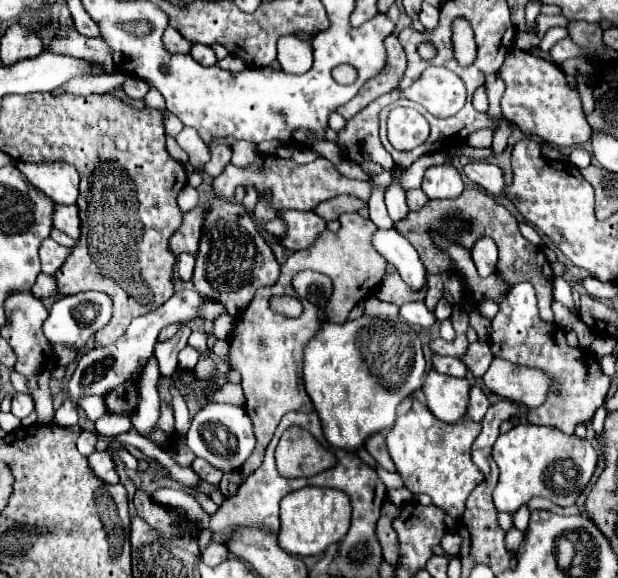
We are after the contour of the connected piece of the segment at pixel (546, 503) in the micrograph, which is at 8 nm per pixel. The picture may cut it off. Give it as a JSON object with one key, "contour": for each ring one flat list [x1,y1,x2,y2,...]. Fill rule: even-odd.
{"contour":[[541,497,532,498,528,502,527,507,529,508,530,512,534,510,547,510,558,515,565,516,576,515,579,513,579,509,575,505,572,505,570,507,560,507,554,505,549,499]]}

